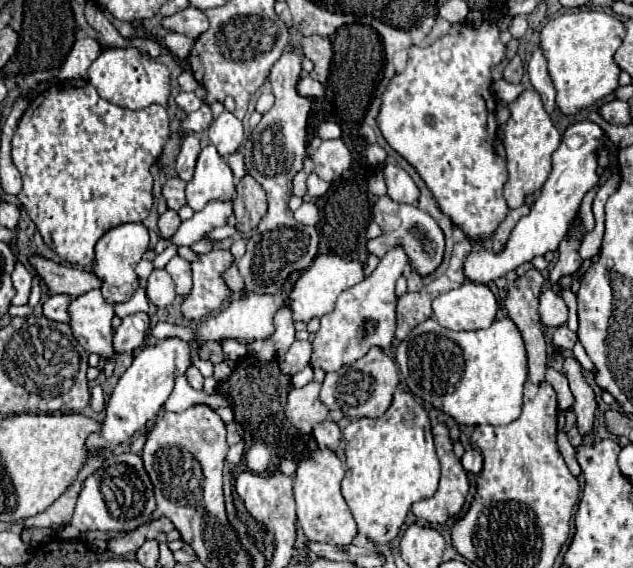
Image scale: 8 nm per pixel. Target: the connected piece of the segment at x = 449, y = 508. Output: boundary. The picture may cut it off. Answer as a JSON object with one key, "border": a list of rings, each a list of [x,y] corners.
{"border":[[[438,423],[434,425],[432,435],[434,435],[436,453],[442,467],[440,485],[430,499],[416,501],[412,505],[412,513],[418,519],[428,523],[444,523],[448,517],[454,517],[456,513],[460,513],[470,485],[468,485],[464,467],[452,453],[452,441],[450,441],[448,429],[442,423]]]}

